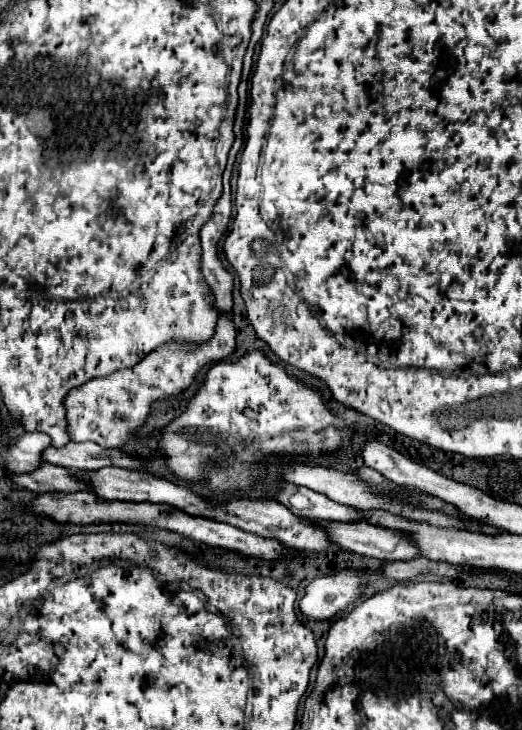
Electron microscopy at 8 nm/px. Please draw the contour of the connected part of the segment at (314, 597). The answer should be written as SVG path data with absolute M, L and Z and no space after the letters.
M342 570L332 576L322 576L308 584L306 594L300 600L300 610L308 618L330 620L342 608L356 602L362 590L364 582L358 572Z

